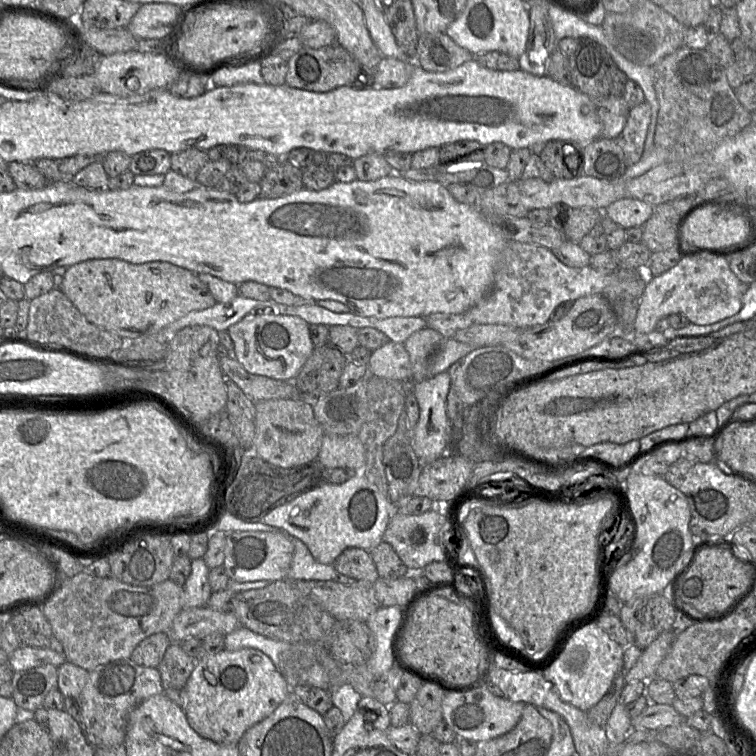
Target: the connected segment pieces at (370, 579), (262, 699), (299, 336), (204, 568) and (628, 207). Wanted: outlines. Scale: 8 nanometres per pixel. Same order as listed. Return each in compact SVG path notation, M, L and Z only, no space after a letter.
M361 548L345 549L332 565L337 573L354 578L359 583L374 583L379 578L369 551Z
M223 649L217 654L197 659L197 665L185 685L187 693L184 712L191 728L201 737L218 744L237 744L253 725L268 717L291 691L285 678L270 658L259 650Z
M247 314L227 332L234 343L235 359L247 372L280 381L294 381L314 350L309 326L297 316Z
M203 558L191 561L191 572L183 585L183 608L205 606L212 594L209 568Z
M622 198L602 211L604 215L626 230L632 227L643 227L654 213L654 206L638 199Z

